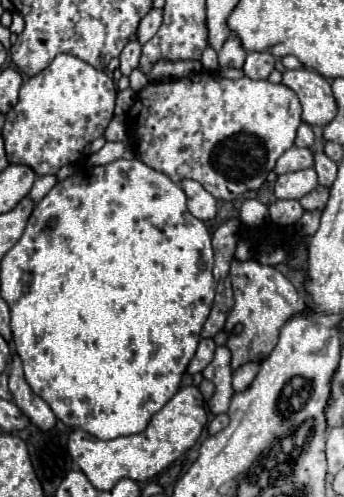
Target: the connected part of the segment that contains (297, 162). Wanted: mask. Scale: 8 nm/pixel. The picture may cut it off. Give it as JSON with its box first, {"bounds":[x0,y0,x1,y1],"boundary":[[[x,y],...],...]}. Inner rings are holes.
{"bounds":[276,147,314,173],"boundary":[[[292,147],[288,149],[276,163],[276,173],[290,173],[290,171],[300,171],[300,169],[308,169],[314,167],[314,153],[312,149],[300,149],[300,147]]]}

